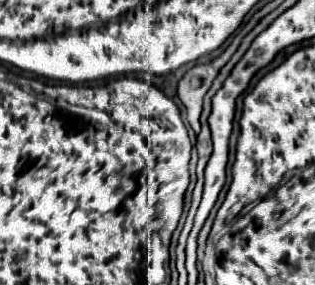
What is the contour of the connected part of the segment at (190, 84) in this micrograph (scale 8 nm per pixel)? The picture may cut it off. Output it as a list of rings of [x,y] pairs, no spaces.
[[[234,46],[226,48],[216,60],[208,62],[208,64],[198,64],[194,68],[190,68],[184,78],[178,82],[178,98],[182,100],[182,104],[188,110],[188,122],[192,126],[192,130],[198,134],[200,132],[200,114],[202,114],[202,100],[208,92],[208,88],[212,86],[214,78],[218,76],[220,68],[230,60],[230,56],[234,54]]]

